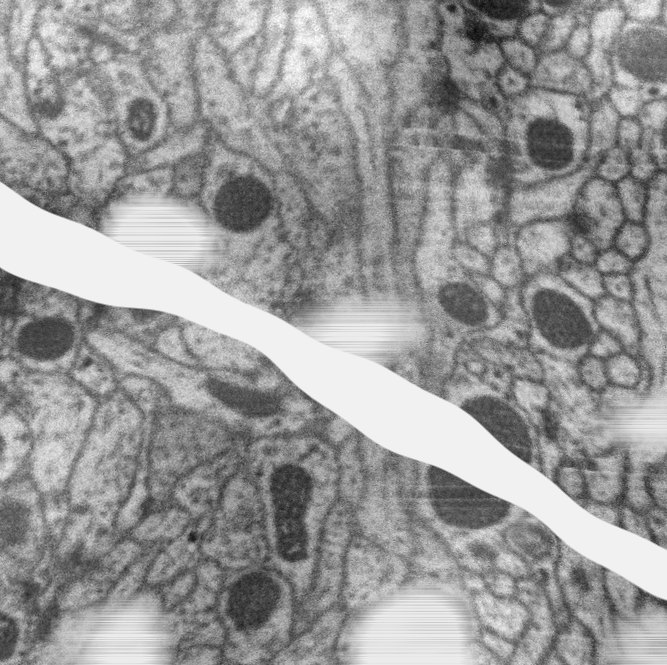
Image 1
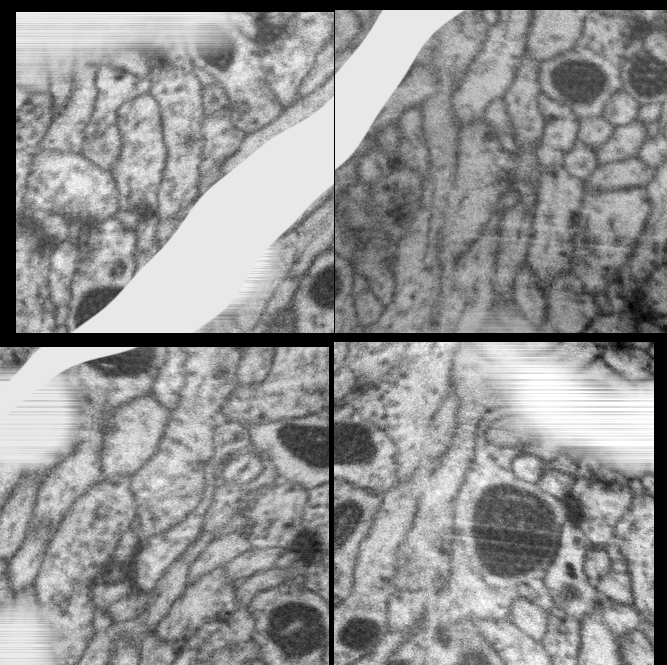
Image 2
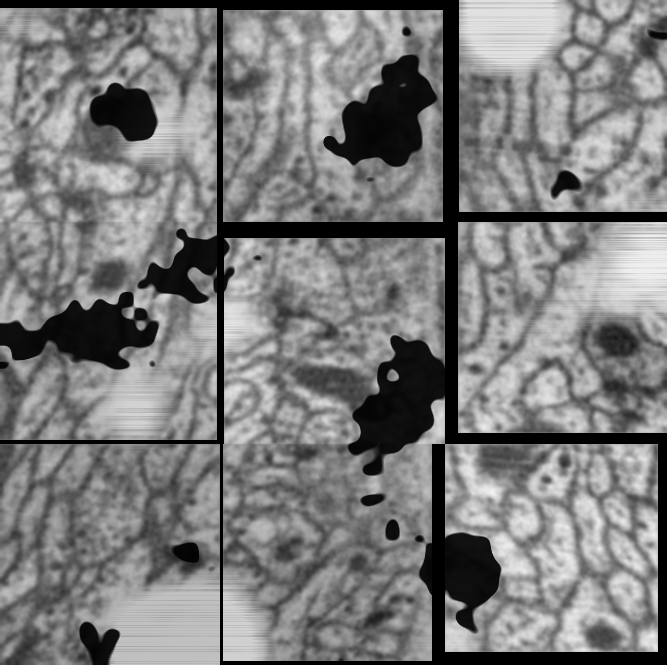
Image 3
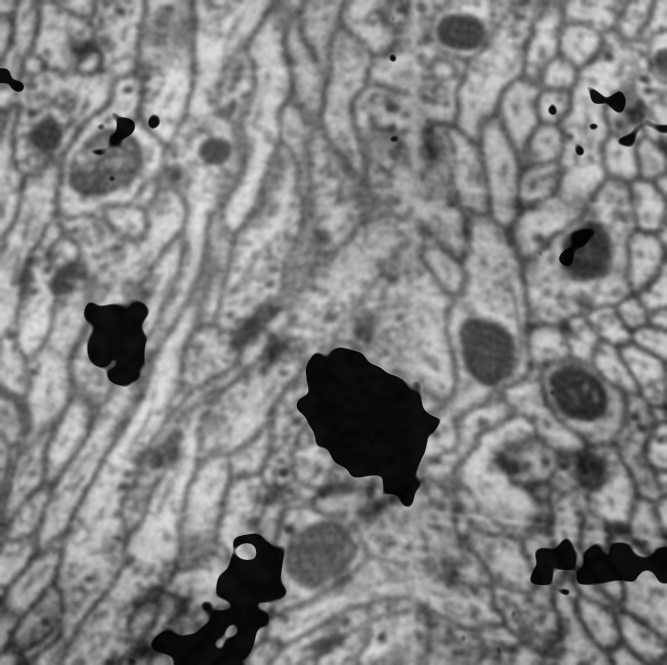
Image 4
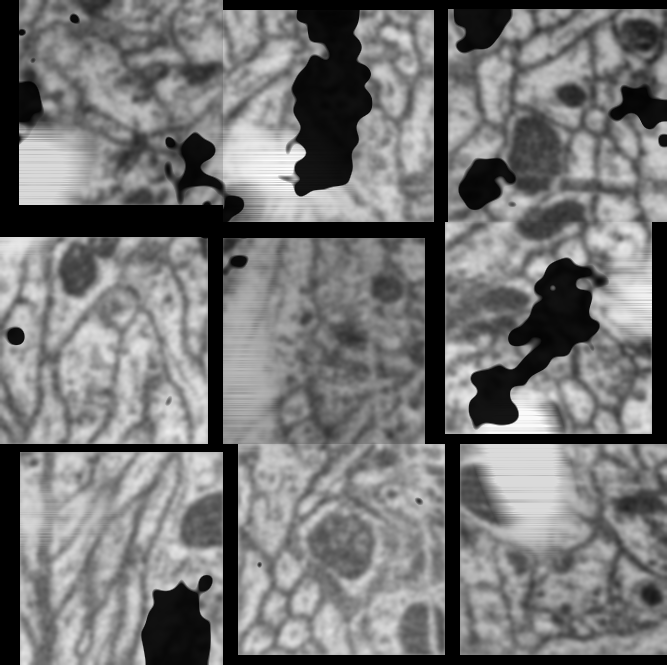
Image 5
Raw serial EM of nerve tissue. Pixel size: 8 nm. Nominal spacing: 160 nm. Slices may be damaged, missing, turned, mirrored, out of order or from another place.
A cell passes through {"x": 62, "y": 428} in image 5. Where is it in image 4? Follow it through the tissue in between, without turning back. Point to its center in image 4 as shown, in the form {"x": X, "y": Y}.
{"x": 27, "y": 522}

